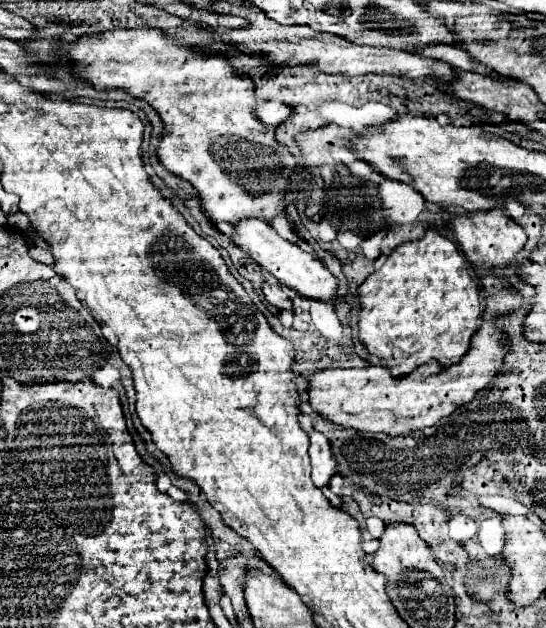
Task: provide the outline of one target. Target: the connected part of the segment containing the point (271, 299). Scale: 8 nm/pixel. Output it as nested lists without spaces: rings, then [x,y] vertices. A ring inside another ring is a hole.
[[[264,283],[262,285],[262,293],[266,297],[266,301],[278,309],[288,309],[292,307],[292,301],[290,297],[286,295],[286,291],[282,291],[280,285],[270,285],[270,283]]]

